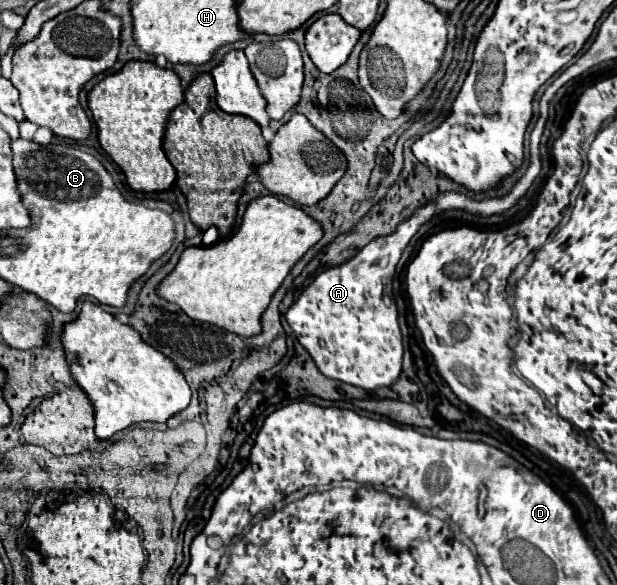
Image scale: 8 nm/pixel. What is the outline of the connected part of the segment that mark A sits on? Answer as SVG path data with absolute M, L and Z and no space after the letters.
M532 138L530 144L530 166L522 176L522 180L512 188L512 192L506 198L488 198L484 202L474 202L466 194L446 192L444 196L440 196L438 204L428 204L424 208L418 208L416 216L400 224L394 234L372 240L356 254L356 258L348 260L342 266L330 268L314 278L314 282L290 306L290 310L286 312L286 320L294 330L298 342L310 352L322 374L364 390L378 390L384 386L392 386L398 380L402 372L404 348L402 348L402 332L398 324L398 308L392 294L392 279L394 268L404 248L426 222L448 210L462 210L474 216L488 218L494 214L504 214L506 210L516 206L542 170L540 152L536 146L538 142L534 140L538 138Z

